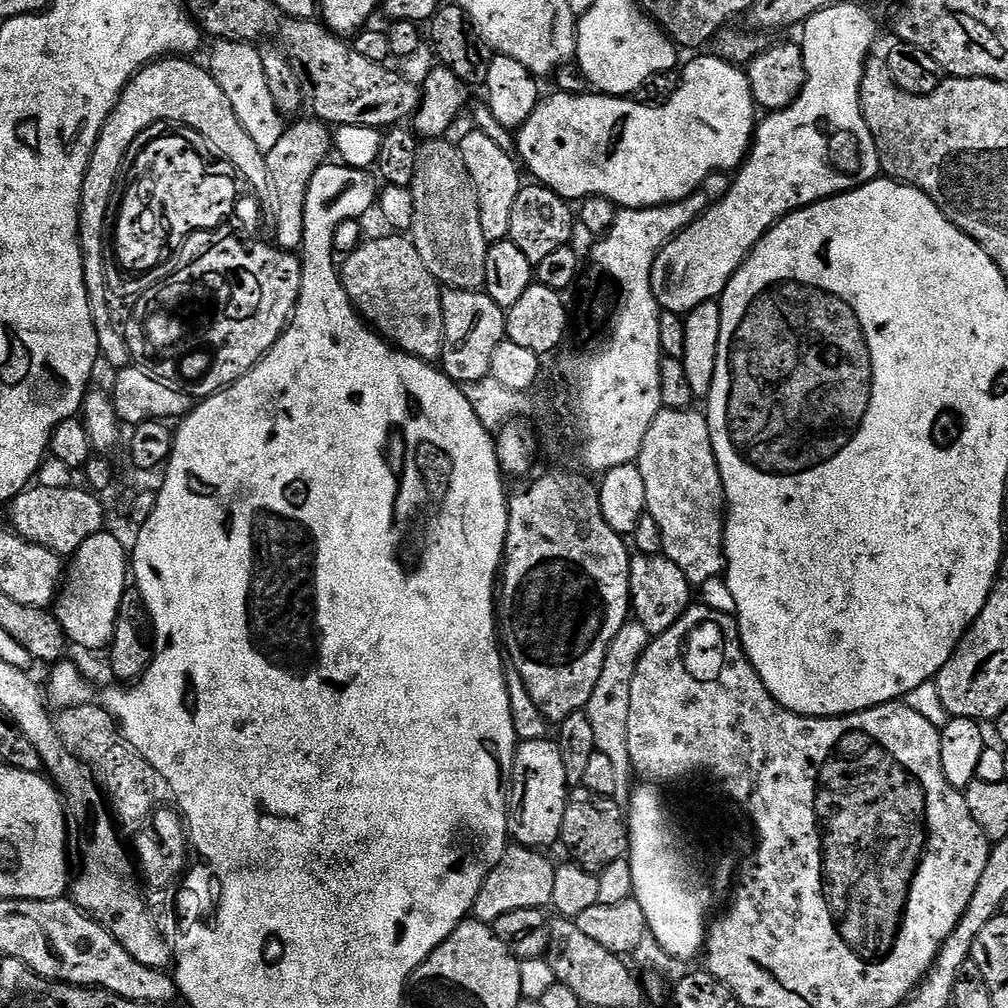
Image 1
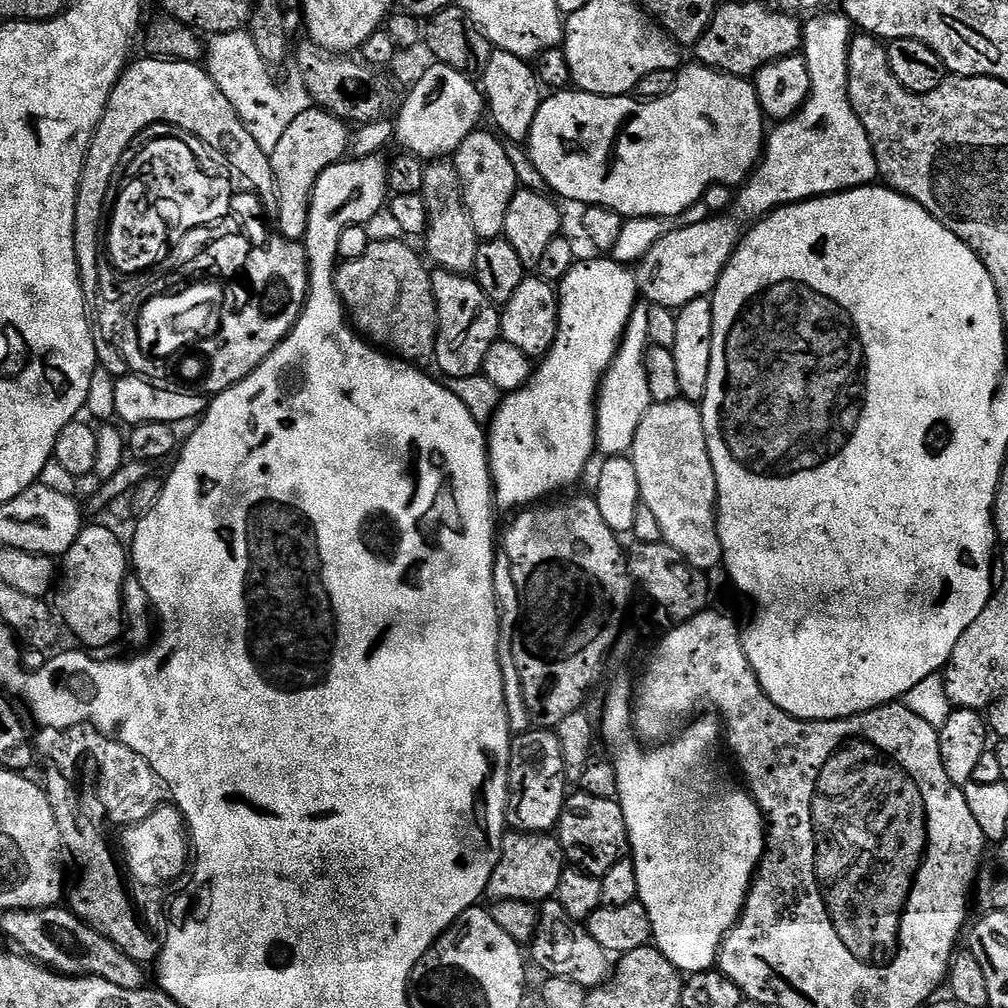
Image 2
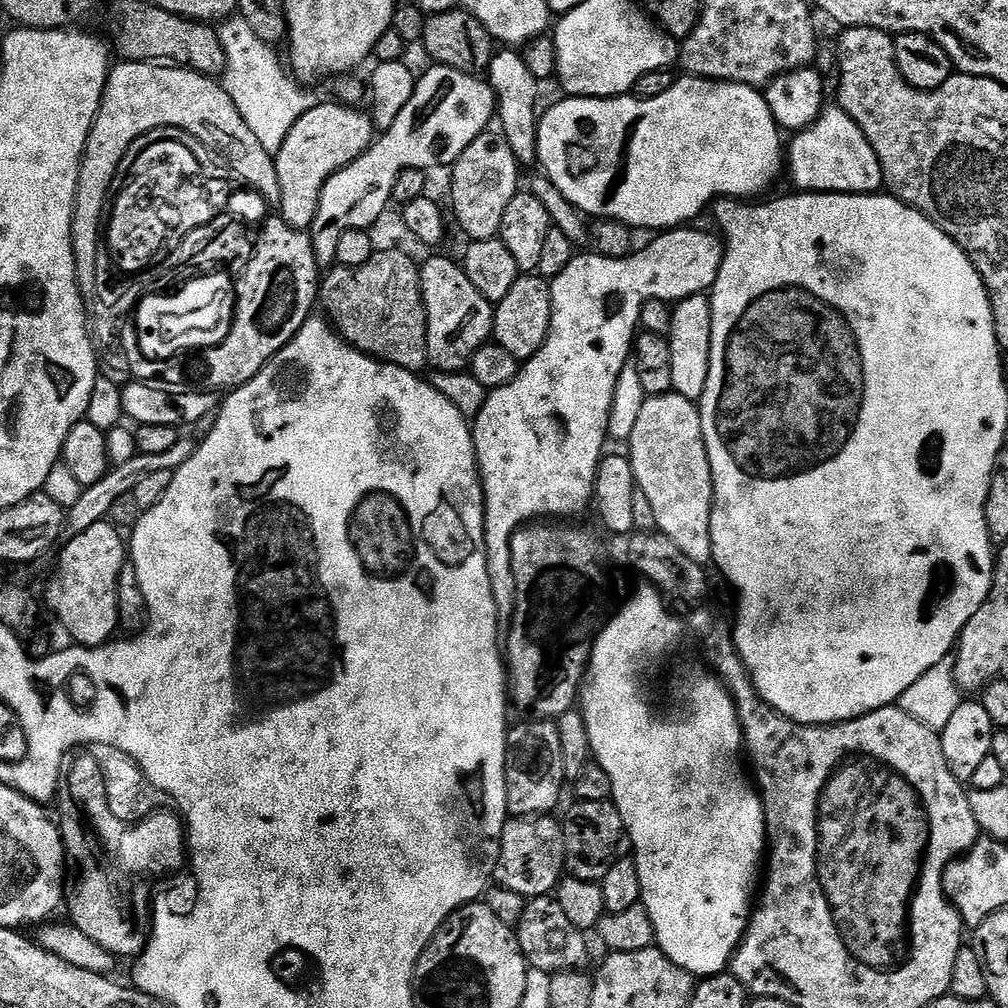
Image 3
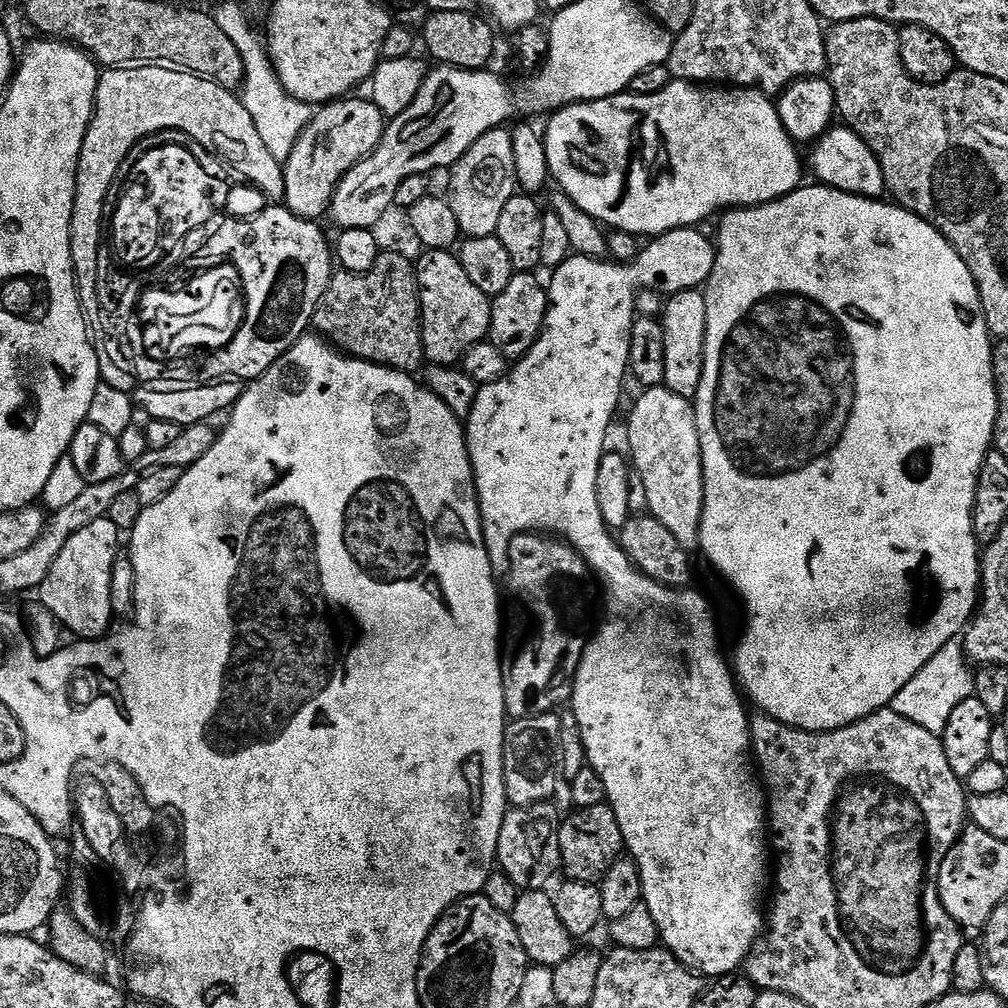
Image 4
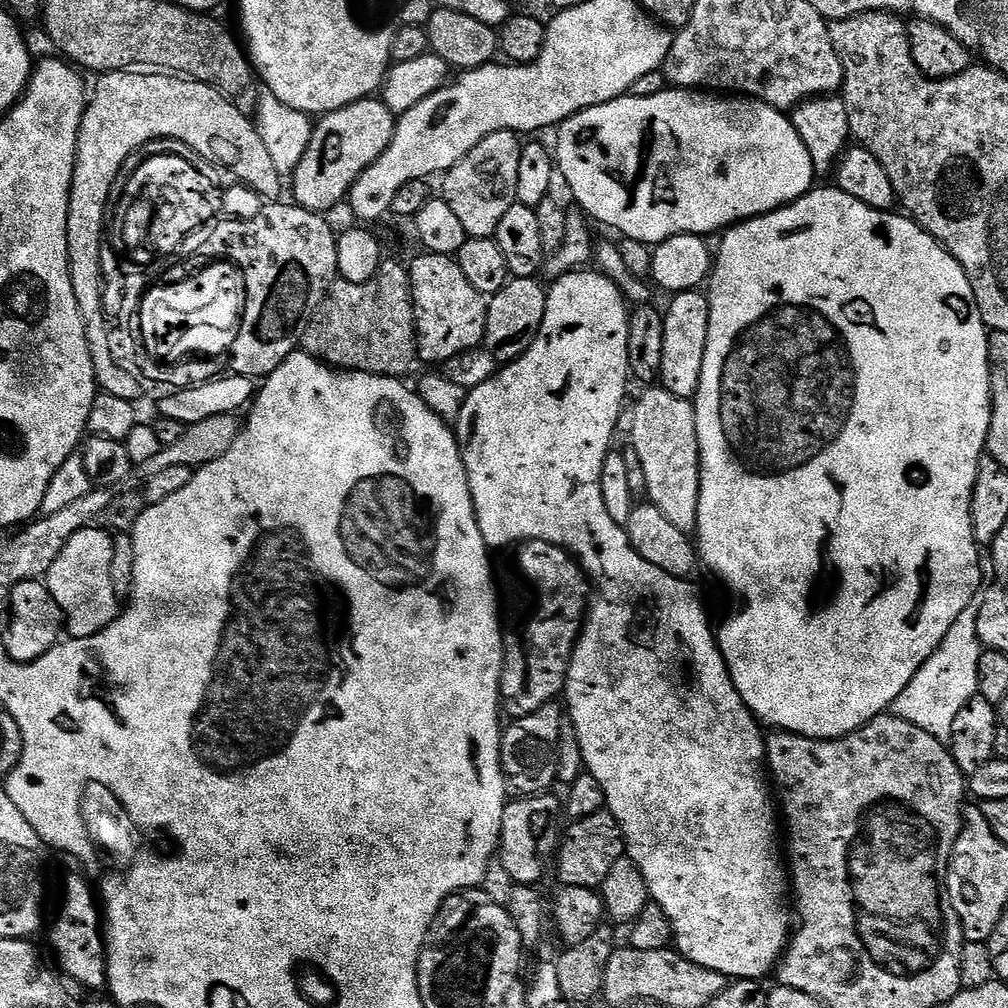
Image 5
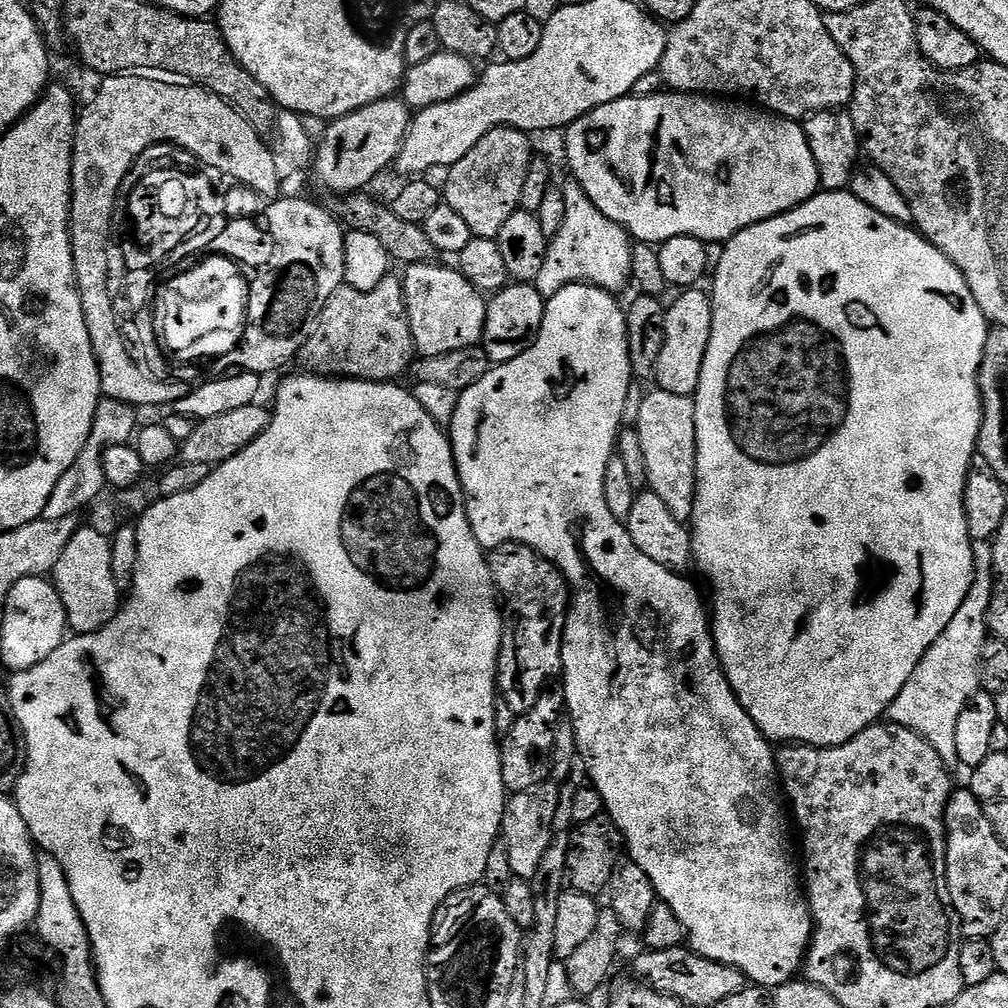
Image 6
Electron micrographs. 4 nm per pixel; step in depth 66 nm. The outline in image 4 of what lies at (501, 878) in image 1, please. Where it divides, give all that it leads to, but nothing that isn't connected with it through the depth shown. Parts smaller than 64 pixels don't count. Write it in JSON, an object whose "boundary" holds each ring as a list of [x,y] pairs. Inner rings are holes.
{"boundary":[[[545,802],[543,804],[531,804],[525,808],[512,808],[505,811],[504,821],[502,822],[502,834],[498,834],[498,850],[496,858],[499,871],[514,882],[514,886],[525,892],[547,889],[548,883],[552,880],[555,872],[561,871],[560,862],[560,822],[562,812],[555,808],[555,803]]]}

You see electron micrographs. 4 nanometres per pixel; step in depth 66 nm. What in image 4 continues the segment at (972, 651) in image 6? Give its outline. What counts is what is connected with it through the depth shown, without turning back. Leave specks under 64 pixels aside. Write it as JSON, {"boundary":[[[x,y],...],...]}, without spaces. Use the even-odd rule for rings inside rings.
{"boundary":[[[954,639],[942,646],[942,650],[938,650],[938,654],[934,654],[934,658],[930,658],[930,662],[926,662],[926,666],[922,666],[922,670],[918,670],[918,674],[914,674],[914,678],[910,678],[902,690],[898,690],[891,702],[891,710],[914,722],[914,726],[922,726],[922,730],[930,730],[936,736],[943,737],[950,714],[954,714],[954,709],[961,702],[966,702],[966,698],[974,695],[973,679],[974,672],[964,654],[963,643]]]}

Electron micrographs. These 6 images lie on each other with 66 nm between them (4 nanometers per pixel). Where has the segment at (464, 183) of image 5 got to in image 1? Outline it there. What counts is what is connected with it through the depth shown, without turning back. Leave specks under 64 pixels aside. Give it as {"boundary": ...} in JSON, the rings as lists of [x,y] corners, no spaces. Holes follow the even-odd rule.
{"boundary":[[[469,131],[461,140],[458,140],[458,147],[462,154],[462,162],[466,162],[466,170],[470,170],[470,178],[478,190],[478,210],[482,218],[482,234],[486,234],[486,238],[490,242],[506,240],[510,230],[510,210],[514,210],[514,198],[518,198],[522,187],[521,169],[514,159],[513,153],[502,150],[497,143],[493,143],[492,139],[486,138],[486,135],[480,131]]]}

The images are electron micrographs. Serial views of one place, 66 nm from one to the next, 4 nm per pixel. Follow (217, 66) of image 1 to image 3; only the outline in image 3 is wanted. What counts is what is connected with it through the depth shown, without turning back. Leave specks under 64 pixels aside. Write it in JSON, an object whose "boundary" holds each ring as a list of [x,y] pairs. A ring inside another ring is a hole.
{"boundary":[[[239,14],[221,21],[216,29],[226,54],[221,84],[262,148],[274,156],[282,148],[286,135],[290,134],[295,122],[318,103],[318,98],[286,68],[284,70],[276,54],[277,49],[263,42]]]}

